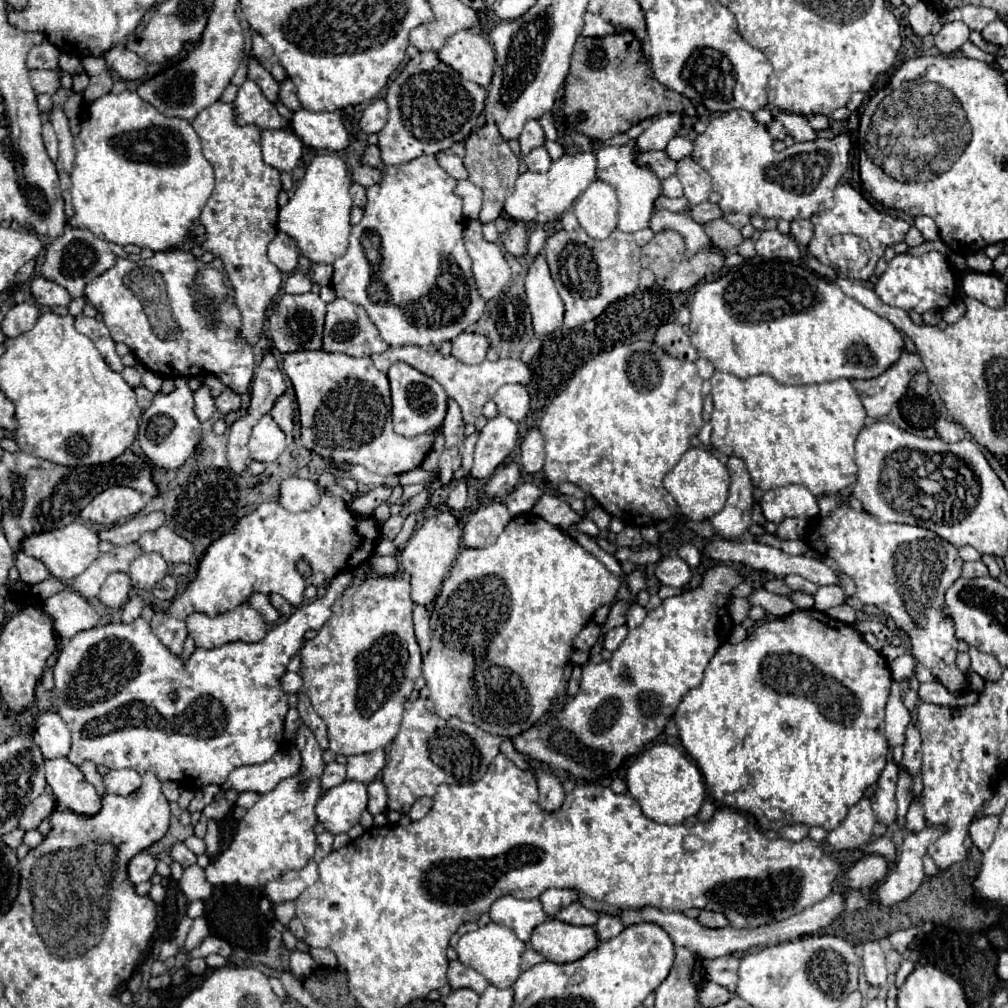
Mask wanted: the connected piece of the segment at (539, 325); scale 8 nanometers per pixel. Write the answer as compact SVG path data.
M542 254L536 256L526 276L526 298L538 336L552 334L564 318L564 302L558 296L554 280L550 276L548 262Z

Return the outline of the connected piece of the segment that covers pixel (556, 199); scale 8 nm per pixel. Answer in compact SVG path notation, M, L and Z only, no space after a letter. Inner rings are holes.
M580 152L580 154L564 154L560 160L552 162L550 164L550 170L540 174L540 172L524 172L518 176L516 180L516 188L514 192L504 200L504 212L514 220L514 222L540 222L540 224L546 224L546 222L552 222L556 220L558 216L562 216L572 204L574 200L580 196L580 192L584 192L584 188L588 188L588 184L592 180L596 180L596 152Z

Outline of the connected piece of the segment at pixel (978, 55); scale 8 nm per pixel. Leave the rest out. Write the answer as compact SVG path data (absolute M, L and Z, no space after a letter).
M966 42L962 48L960 48L962 52L964 52L964 56L966 58L976 58L976 60L984 60L984 62L990 62L990 64L994 64L996 60L994 60L994 56L992 54L986 54L986 52L982 52L980 48L976 48L972 42Z

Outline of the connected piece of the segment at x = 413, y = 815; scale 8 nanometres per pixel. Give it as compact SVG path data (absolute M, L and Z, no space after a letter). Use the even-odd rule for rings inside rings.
M418 798L414 804L412 804L412 808L410 808L410 812L408 812L408 818L410 820L422 820L426 814L428 814L428 810L432 808L432 800L430 798Z

